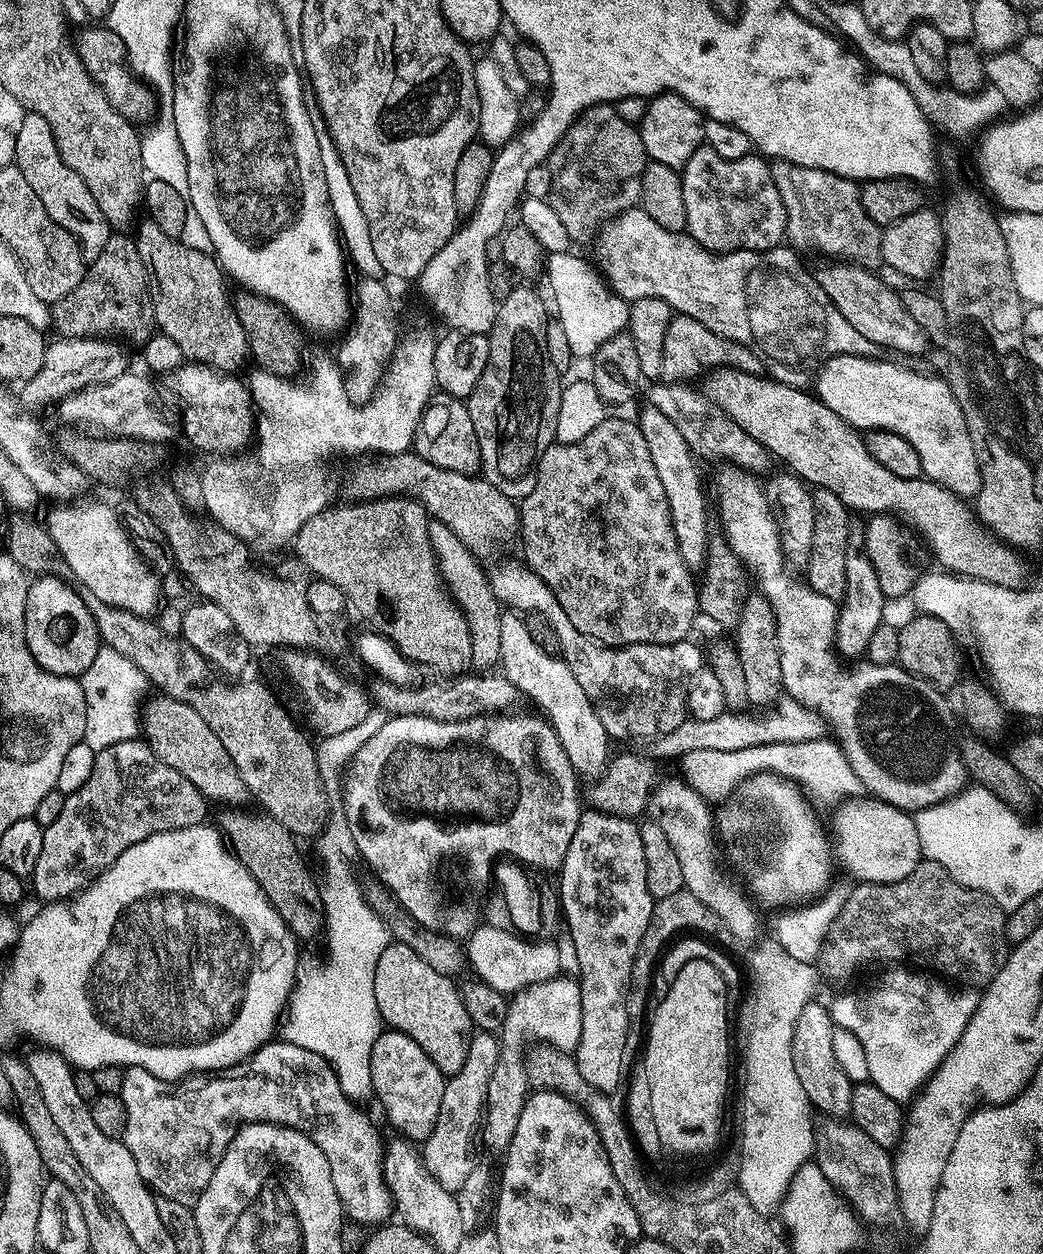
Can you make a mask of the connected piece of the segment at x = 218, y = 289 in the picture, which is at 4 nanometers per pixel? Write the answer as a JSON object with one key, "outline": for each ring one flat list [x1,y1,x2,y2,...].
{"outline":[[144,222,144,225,141,226,140,229,137,227,134,232,134,239,136,242,136,249,138,250,138,254,141,258,144,259,145,265,150,269,151,279,154,281,154,324,157,329,163,335,169,336,170,338,174,338,174,342,178,342,179,344,184,344,186,338,184,337,184,296,188,299,188,312,192,315,192,348,190,344,190,356,193,361,197,364,208,364,211,368,215,368,224,374,232,374,237,370,236,367,239,366,240,363,243,362,244,356,249,355,248,350,248,341,243,339,244,331,242,330,242,326,236,322,236,315,232,313,232,305,230,303,229,293,224,293,224,280,226,281,225,273,222,271,219,263,209,253,207,252,199,252,198,250,190,250,180,239,176,239,174,237,167,237,166,234,162,234,162,231,151,222]]}

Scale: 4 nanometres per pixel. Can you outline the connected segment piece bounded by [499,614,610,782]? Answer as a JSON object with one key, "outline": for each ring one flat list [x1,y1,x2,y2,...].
{"outline":[[519,615,503,617,499,663,503,674,514,684,519,695,524,698,529,696,541,708,537,709,558,734,560,745,566,750,566,758,570,758,577,777,584,779,585,776,589,782,602,777,610,759,608,731,602,726,590,698,586,698,586,690,578,686,578,678,574,678,570,666,559,655,542,650,535,644]]}

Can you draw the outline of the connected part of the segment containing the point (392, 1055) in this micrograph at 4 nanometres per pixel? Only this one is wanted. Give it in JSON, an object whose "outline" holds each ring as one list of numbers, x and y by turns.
{"outline":[[381,1031,380,1037,370,1050,370,1074,372,1092,380,1099,389,1120,407,1139,423,1142,434,1130,438,1114,442,1110,442,1094,446,1077,430,1062,430,1054,401,1032]]}

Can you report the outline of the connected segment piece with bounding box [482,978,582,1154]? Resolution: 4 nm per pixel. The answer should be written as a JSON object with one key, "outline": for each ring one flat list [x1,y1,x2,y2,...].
{"outline":[[557,978,531,984,523,992,515,993,508,1005,508,1017,498,1033,500,1053,498,1066,488,1087,488,1103,482,1121,482,1144,497,1154,503,1153,514,1138,522,1106,530,1095,530,1087,525,1068,524,1047,531,1040,548,1045,567,1054,575,1053,582,1038,582,998,580,986,575,979]]}

